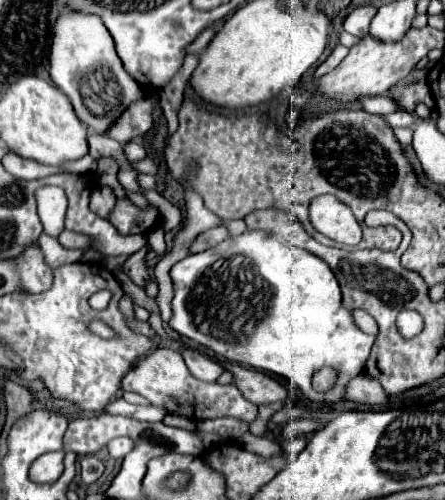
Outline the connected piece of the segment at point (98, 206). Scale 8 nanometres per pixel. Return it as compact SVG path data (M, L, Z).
M100 186L93 195L91 195L90 209L102 218L107 219L116 203L116 197L108 186Z

